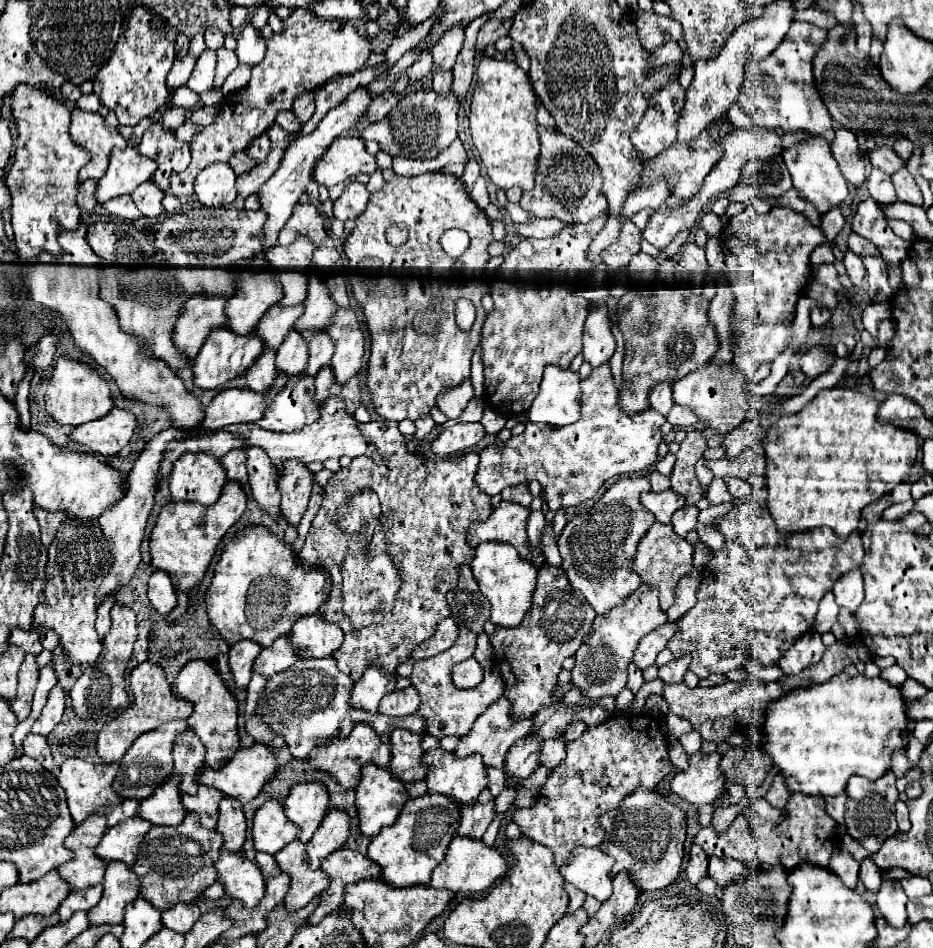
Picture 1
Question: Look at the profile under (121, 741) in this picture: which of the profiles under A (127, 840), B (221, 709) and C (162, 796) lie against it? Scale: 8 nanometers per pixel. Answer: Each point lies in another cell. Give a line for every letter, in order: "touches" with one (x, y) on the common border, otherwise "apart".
A: apart
B: touches (182, 699)
C: apart

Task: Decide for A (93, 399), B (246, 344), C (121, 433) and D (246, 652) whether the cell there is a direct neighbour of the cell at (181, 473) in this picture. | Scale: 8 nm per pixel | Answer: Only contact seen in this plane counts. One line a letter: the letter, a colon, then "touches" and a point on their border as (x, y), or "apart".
A: apart
B: apart
C: apart
D: apart

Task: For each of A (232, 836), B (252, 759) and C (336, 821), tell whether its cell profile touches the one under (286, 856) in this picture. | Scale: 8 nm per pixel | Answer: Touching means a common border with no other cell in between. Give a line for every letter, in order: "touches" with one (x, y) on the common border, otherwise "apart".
A: apart
B: apart
C: touches (306, 860)

